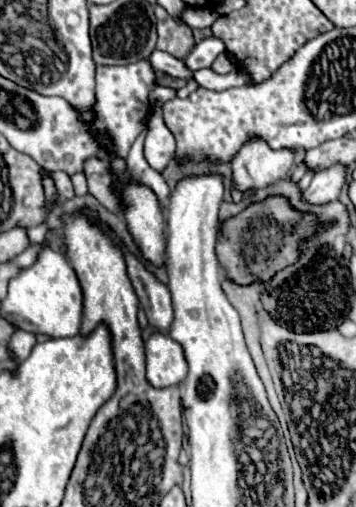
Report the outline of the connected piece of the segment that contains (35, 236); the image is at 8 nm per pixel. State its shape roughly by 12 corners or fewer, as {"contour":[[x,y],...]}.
{"contour":[[44,219],[34,229],[28,229],[30,243],[44,241],[48,223]]}

